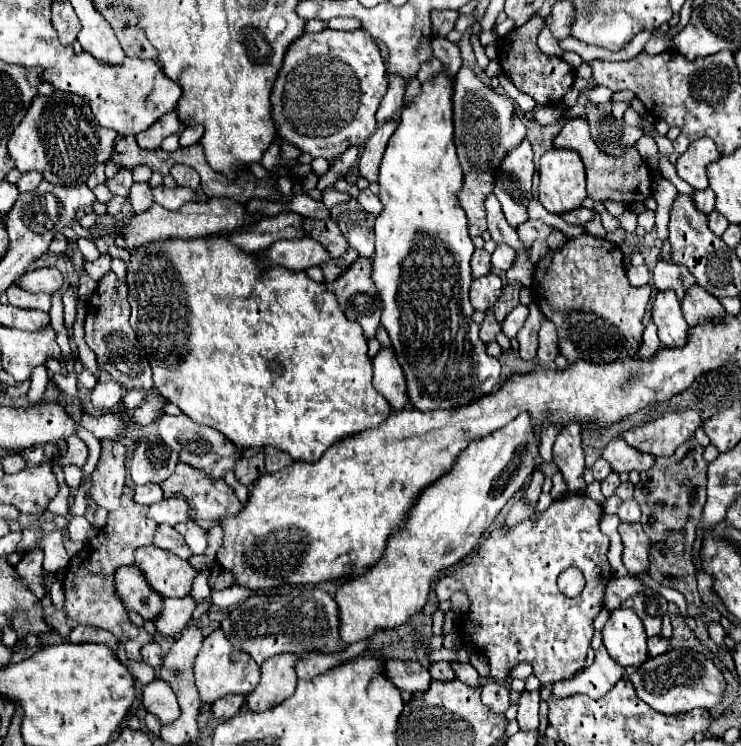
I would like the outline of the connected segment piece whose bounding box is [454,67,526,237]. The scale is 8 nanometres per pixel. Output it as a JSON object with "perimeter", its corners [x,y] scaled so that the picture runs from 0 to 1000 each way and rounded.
{"perimeter":[[[623,90],[613,106],[613,192],[626,227],[626,251],[618,259],[618,267],[632,291],[634,318],[656,310],[653,267],[667,253],[667,229],[672,229],[677,210],[694,200],[694,194],[702,194],[707,184],[710,170],[702,162],[694,138],[688,138],[683,127],[653,114],[634,90]]]}

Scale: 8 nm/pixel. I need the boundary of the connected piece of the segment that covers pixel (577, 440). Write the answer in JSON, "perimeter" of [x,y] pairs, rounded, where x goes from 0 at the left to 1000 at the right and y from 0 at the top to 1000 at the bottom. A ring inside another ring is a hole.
{"perimeter":[[[767,567],[764,572],[756,575],[750,594],[748,594],[748,621],[756,626],[761,642],[767,645],[767,658],[780,658],[788,661],[791,647],[785,642],[788,634],[788,605],[785,605],[785,578],[783,578],[783,567]]]}

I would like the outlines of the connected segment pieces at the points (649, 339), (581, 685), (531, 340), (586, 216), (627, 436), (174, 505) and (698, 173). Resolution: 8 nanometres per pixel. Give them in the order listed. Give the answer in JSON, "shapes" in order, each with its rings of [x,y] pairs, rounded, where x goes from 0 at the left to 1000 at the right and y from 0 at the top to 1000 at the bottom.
{"shapes":[[[[874,433],[872,436],[872,444],[869,444],[869,457],[866,457],[866,465],[861,468],[861,473],[858,473],[858,479],[864,479],[864,481],[877,481],[885,471],[896,466],[891,454],[888,454],[887,449],[887,438],[883,433]]],[[[815,867],[804,873],[804,883],[796,894],[777,902],[775,908],[750,916],[745,924],[748,934],[769,934],[777,929],[788,929],[799,937],[815,934],[829,916],[842,908],[842,897],[818,875]]],[[[715,409],[715,425],[707,433],[707,438],[699,446],[699,460],[702,460],[702,479],[715,484],[723,479],[723,468],[726,468],[726,441],[731,433],[734,422],[726,414],[726,409]]],[[[780,277],[780,280],[775,280],[775,283],[767,283],[767,286],[761,286],[758,288],[758,294],[764,296],[764,299],[772,299],[772,302],[783,302],[783,304],[788,304],[794,296],[799,296],[802,294],[802,280],[791,280],[791,277]]],[[[942,551],[896,554],[885,564],[845,578],[839,588],[850,591],[850,597],[866,607],[877,607],[883,613],[904,613],[937,583],[947,567],[947,554]]],[[[229,666],[229,669],[213,672],[213,674],[202,677],[200,693],[208,696],[211,701],[227,701],[227,704],[251,701],[254,698],[251,672],[246,666]]],[[[947,184],[937,189],[923,208],[918,208],[912,218],[915,235],[931,245],[937,253],[953,253],[955,251],[955,237],[953,237],[953,224],[964,218],[972,210],[964,189],[955,184]]]]}

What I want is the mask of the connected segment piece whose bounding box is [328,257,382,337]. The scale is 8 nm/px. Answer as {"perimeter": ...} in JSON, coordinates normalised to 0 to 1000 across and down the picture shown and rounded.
{"perimeter":[[[483,347],[443,387],[453,395],[456,409],[472,430],[483,430],[494,452],[505,452],[513,436],[516,401],[502,379],[502,350]]]}

